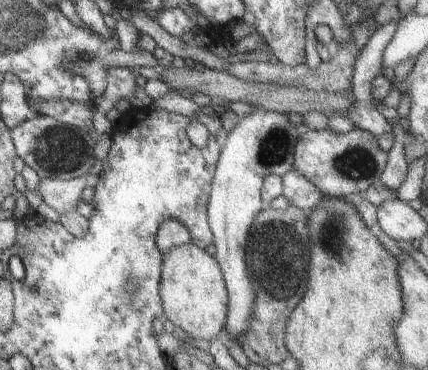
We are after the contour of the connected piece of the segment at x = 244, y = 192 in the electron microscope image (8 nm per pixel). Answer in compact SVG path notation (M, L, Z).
M251 105L251 111L239 118L226 134L223 145L218 148L206 214L212 245L215 247L213 256L227 292L227 311L223 328L229 338L237 343L235 339L245 331L253 307L253 289L245 269L247 231L255 215L263 207L260 198L262 181L267 175L281 177L292 168L292 152L298 136L294 124L287 119L287 114L265 111L257 105Z

